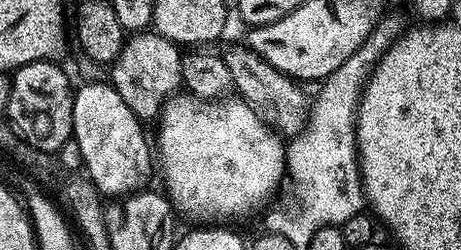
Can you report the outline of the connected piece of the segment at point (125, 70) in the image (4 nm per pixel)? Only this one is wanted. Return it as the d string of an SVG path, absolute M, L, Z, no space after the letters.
M152 29L125 38L122 53L110 67L110 71L112 71L110 83L116 88L122 101L126 101L126 105L130 105L130 109L135 113L137 119L141 121L159 120L166 104L173 98L171 95L176 90L181 90L181 54L181 48L177 44L156 34Z

